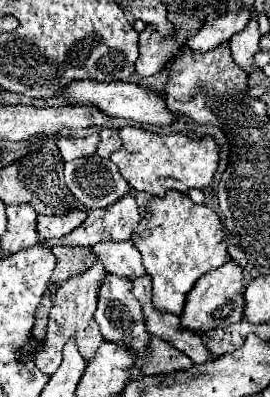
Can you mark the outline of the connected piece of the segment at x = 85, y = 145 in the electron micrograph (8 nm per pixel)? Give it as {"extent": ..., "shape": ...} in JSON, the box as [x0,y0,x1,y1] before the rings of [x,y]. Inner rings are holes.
{"extent":[56,135,100,161],"shape":[[[88,135],[82,139],[64,139],[64,137],[56,139],[56,145],[58,145],[64,161],[74,161],[80,157],[94,155],[98,149],[98,143],[100,143],[98,135]]]}

